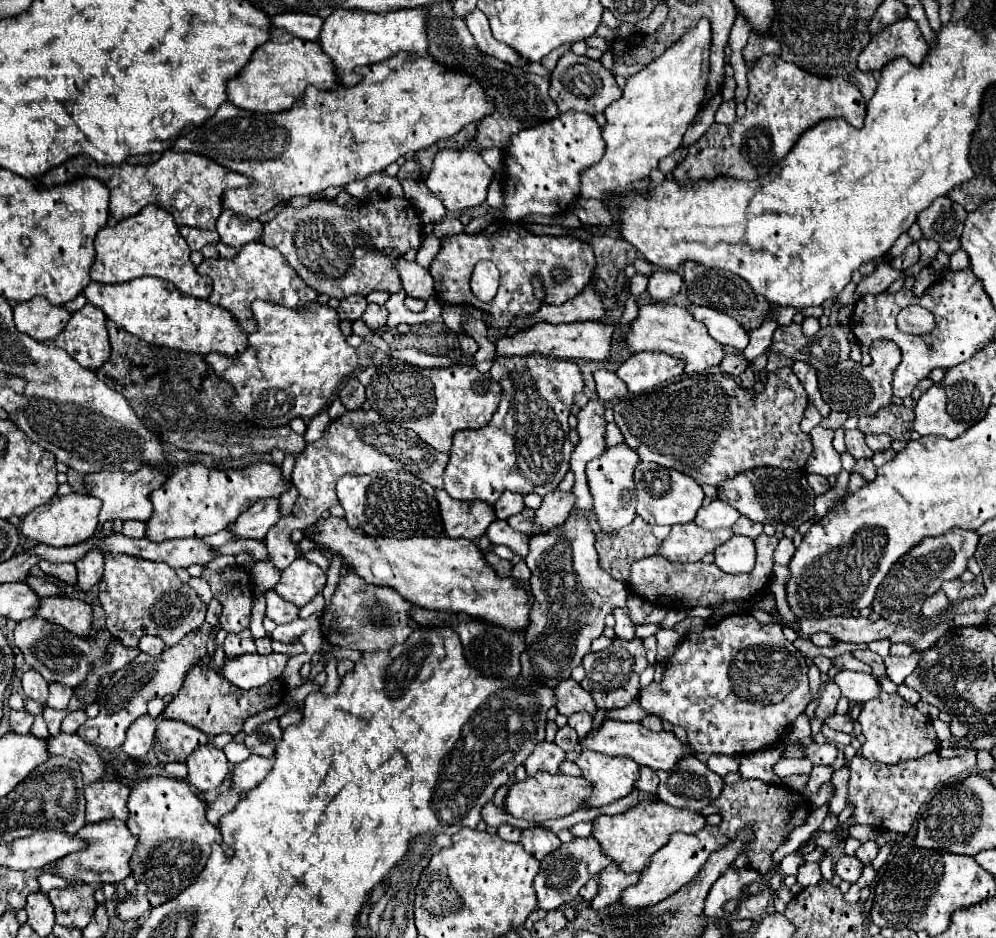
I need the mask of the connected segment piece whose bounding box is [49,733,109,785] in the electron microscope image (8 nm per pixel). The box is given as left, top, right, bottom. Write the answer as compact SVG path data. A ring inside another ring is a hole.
M59 733L55 737L49 737L49 751L53 755L61 755L77 761L81 767L85 785L99 781L109 771L109 763L99 755L99 751L77 735Z

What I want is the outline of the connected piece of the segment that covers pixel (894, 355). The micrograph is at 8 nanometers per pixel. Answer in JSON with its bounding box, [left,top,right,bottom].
[818,340,901,417]

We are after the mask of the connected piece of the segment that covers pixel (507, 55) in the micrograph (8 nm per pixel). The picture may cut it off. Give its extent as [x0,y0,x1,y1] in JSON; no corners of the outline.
[465,9,525,67]

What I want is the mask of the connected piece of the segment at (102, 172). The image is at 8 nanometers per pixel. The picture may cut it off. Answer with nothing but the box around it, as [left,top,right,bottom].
[63,151,251,231]

